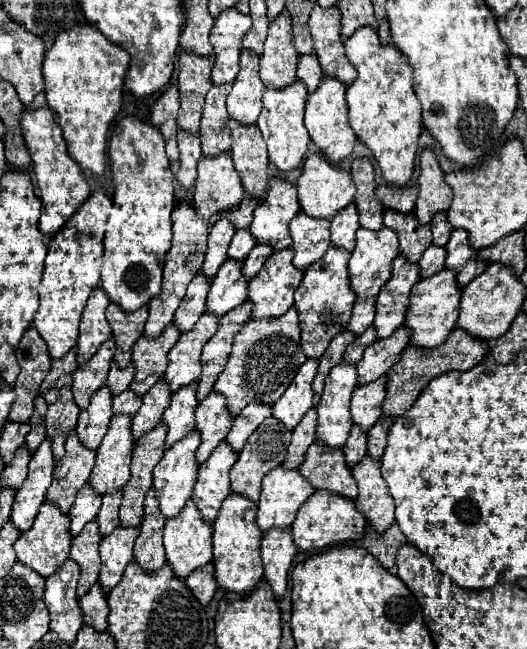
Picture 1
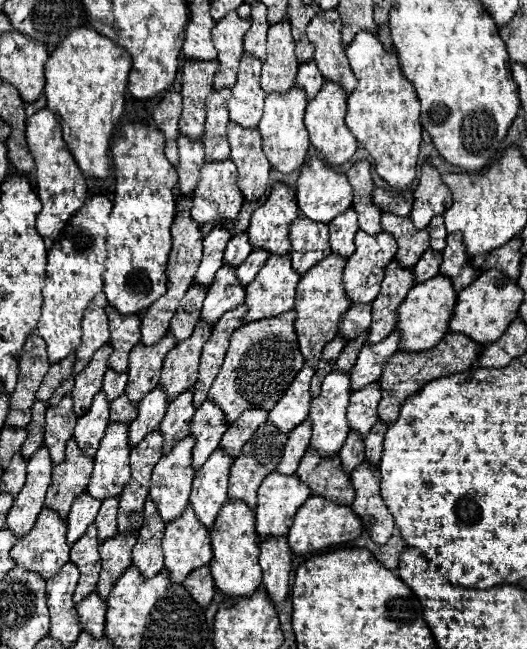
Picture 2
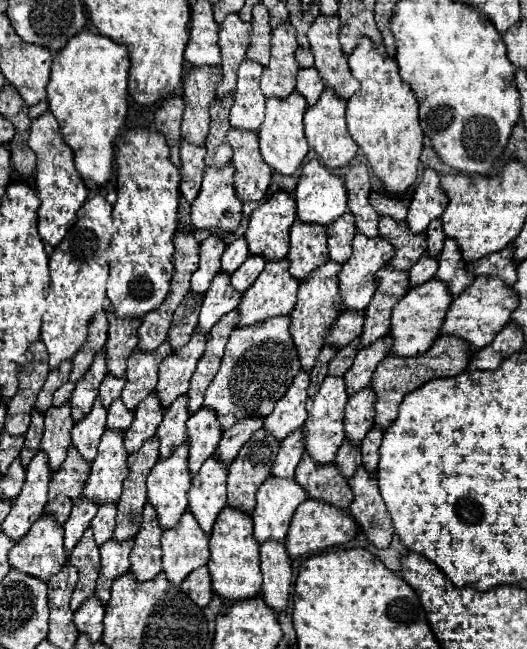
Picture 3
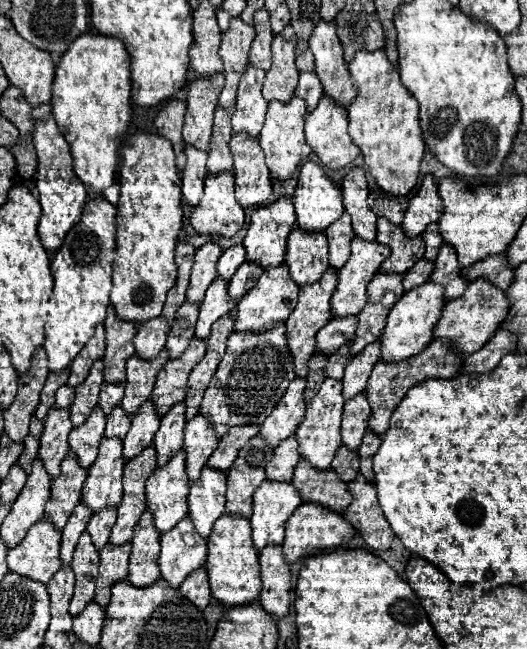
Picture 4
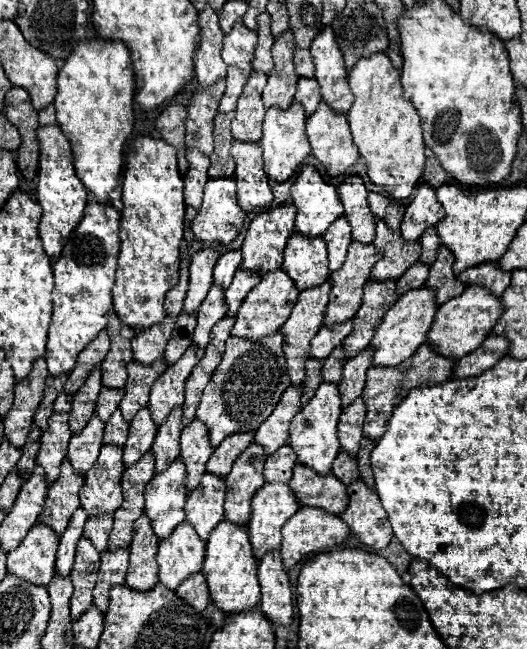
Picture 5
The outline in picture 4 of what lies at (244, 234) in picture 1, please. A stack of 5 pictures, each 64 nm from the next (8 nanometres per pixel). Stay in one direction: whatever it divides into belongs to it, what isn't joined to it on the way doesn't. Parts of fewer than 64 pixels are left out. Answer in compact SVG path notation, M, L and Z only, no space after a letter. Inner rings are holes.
M244 244L230 246L228 250L222 252L222 256L218 260L218 276L224 278L224 280L230 280L242 262L246 262L246 248L244 248Z

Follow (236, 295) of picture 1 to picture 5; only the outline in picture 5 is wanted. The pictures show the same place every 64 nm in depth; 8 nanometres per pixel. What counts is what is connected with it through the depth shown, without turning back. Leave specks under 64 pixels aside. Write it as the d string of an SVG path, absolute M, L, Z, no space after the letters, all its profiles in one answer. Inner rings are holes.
M216 284L210 288L206 300L202 302L202 306L196 312L198 324L194 330L194 344L200 348L208 346L208 334L212 330L212 326L222 320L226 316L226 298L224 298L224 290L218 288Z

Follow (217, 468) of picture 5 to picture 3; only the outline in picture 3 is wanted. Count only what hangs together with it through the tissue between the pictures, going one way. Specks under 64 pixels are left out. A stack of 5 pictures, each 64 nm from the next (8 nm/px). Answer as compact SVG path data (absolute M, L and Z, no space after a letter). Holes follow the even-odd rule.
M246 418L246 420L238 420L238 424L234 424L234 428L228 428L222 434L222 440L216 448L216 454L220 456L220 460L224 464L232 464L234 458L238 456L240 448L246 444L246 440L250 440L250 436L262 428L262 420L264 418Z

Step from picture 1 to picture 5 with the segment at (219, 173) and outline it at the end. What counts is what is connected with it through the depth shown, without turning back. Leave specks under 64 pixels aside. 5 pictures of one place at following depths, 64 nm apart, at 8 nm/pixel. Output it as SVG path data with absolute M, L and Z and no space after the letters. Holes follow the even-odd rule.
M208 180L204 202L192 222L192 232L204 242L230 244L244 226L246 212L236 202L234 180Z

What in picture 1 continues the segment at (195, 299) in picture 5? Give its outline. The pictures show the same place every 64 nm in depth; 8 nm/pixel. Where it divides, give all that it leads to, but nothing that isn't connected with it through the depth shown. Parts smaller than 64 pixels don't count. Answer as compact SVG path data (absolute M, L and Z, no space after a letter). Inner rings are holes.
M220 218L208 236L208 254L202 264L202 274L208 278L214 278L218 268L226 262L226 252L230 246L230 240L234 236L236 228L228 218Z

